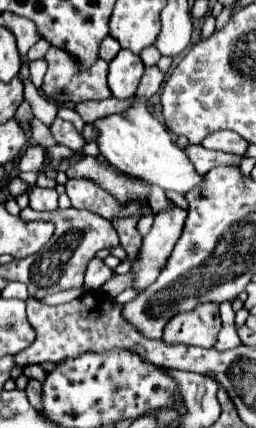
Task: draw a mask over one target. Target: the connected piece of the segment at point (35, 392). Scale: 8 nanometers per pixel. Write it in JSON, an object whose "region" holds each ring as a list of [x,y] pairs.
{"region":[[[30,379],[28,387],[26,387],[26,393],[28,393],[28,401],[30,401],[38,411],[42,411],[42,383],[36,381],[36,379]]]}

